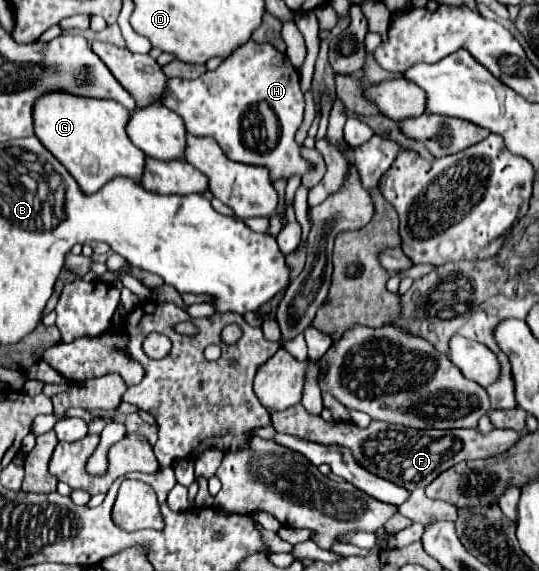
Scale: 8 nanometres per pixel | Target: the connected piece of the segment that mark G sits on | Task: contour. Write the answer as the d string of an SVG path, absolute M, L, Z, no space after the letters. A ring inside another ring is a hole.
M50 91L34 101L34 133L42 145L68 169L86 193L104 187L106 181L122 175L138 179L146 155L130 143L126 123L130 111L112 99L90 99L66 91Z

